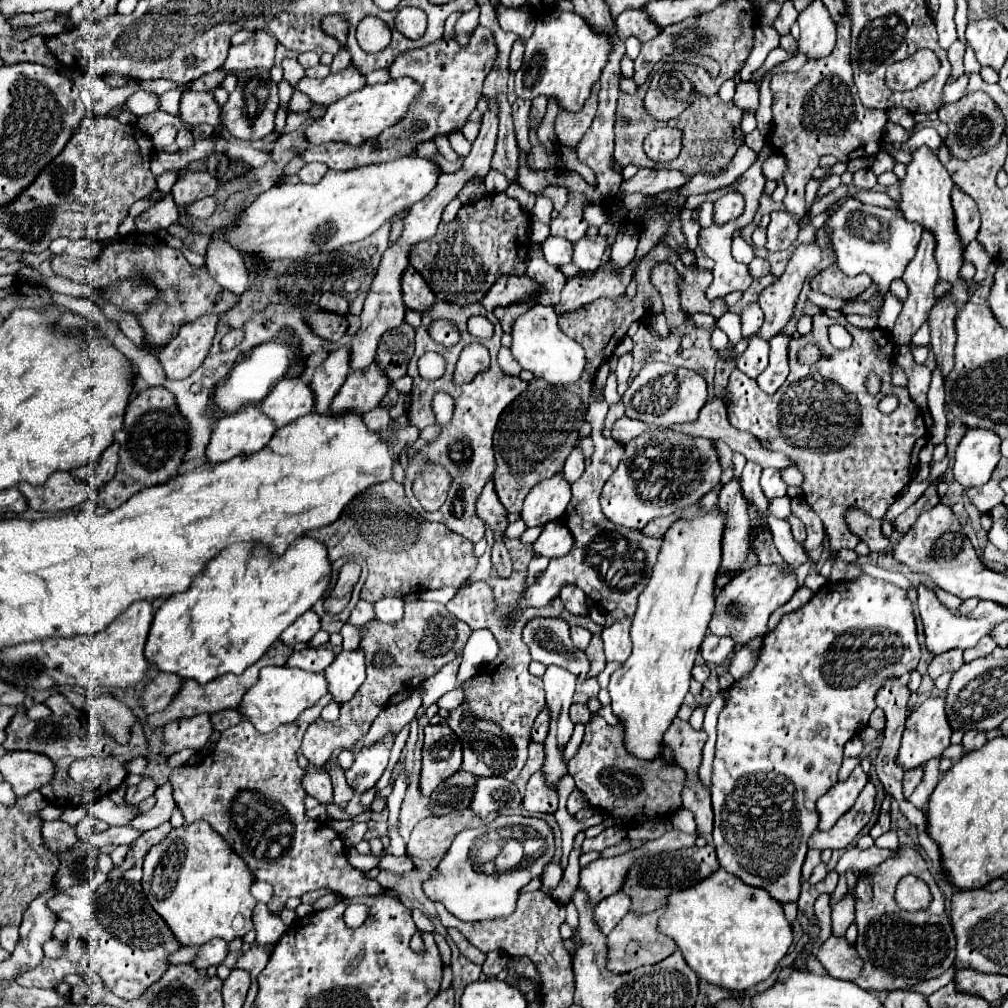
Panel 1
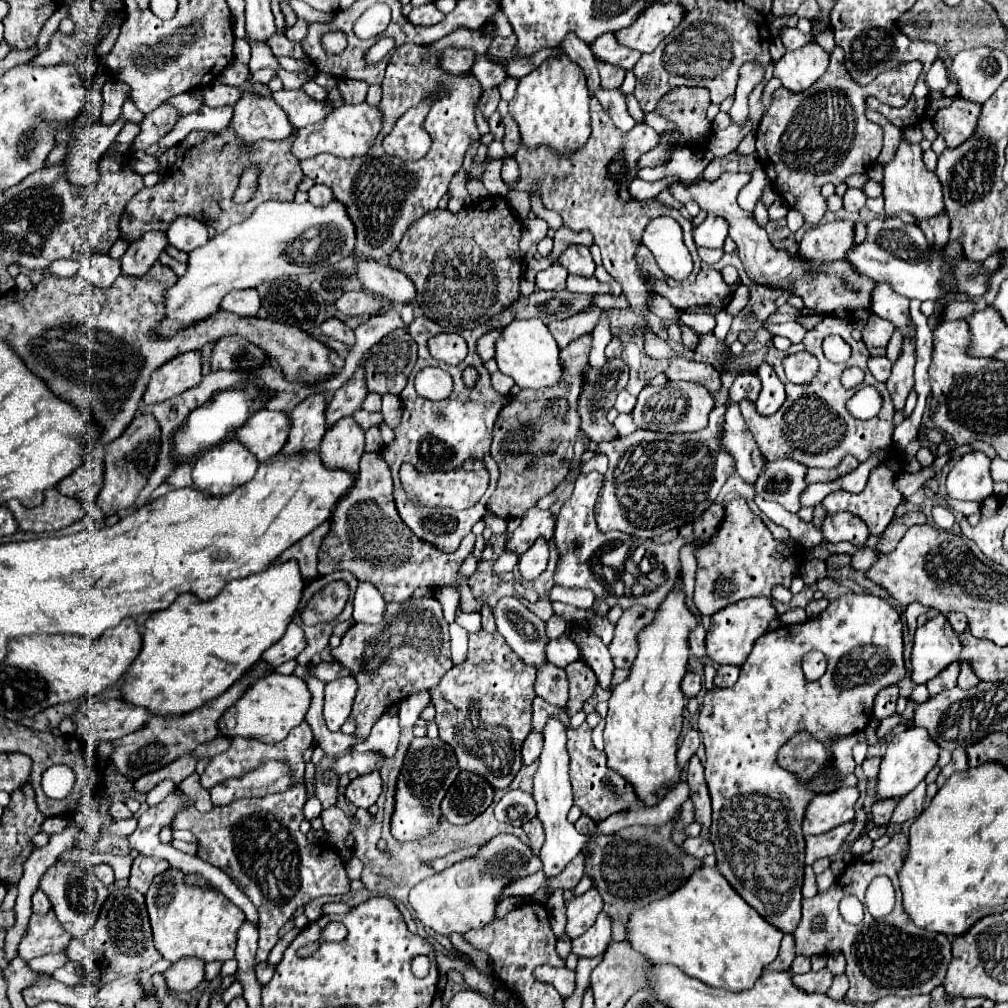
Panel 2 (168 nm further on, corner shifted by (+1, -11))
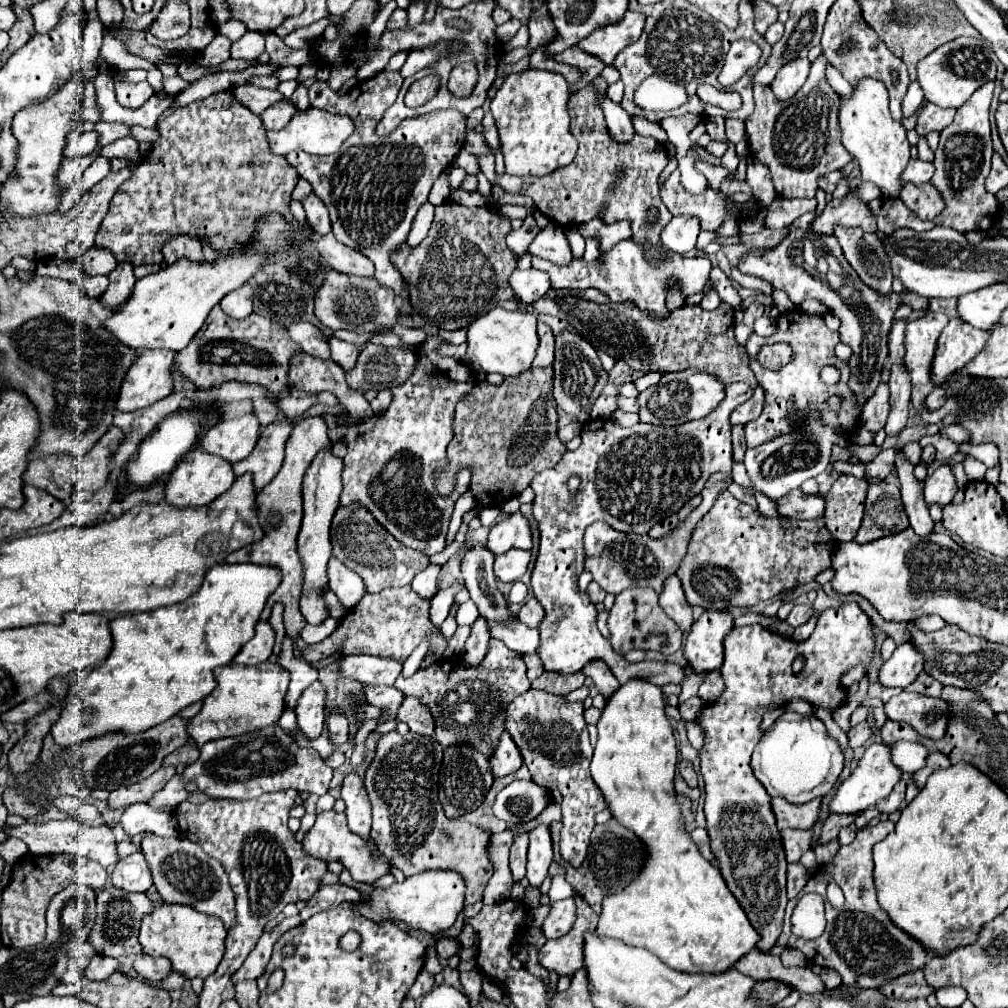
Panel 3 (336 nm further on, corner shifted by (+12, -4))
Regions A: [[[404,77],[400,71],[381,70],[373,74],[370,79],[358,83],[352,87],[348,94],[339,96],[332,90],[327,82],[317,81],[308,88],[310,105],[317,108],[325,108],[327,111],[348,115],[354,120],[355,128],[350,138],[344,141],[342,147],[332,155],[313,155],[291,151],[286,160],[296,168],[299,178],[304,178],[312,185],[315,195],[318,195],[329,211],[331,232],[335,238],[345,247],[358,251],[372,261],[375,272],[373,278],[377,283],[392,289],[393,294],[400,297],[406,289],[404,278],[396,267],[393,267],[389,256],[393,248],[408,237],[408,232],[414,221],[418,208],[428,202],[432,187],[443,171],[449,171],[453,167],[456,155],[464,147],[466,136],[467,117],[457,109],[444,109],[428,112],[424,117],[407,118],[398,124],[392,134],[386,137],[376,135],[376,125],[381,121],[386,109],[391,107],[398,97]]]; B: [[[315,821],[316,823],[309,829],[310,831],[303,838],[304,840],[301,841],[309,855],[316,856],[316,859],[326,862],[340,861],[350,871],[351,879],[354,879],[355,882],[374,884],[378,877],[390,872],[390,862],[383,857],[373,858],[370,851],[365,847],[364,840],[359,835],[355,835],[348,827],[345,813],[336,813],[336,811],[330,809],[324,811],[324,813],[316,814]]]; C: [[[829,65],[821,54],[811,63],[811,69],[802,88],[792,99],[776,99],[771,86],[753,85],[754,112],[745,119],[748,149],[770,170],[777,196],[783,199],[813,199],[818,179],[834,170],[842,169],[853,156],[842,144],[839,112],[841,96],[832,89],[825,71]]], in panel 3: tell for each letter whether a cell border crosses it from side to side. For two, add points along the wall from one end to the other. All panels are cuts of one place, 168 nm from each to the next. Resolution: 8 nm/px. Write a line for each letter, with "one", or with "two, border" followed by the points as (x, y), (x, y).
A: one
B: one
C: one

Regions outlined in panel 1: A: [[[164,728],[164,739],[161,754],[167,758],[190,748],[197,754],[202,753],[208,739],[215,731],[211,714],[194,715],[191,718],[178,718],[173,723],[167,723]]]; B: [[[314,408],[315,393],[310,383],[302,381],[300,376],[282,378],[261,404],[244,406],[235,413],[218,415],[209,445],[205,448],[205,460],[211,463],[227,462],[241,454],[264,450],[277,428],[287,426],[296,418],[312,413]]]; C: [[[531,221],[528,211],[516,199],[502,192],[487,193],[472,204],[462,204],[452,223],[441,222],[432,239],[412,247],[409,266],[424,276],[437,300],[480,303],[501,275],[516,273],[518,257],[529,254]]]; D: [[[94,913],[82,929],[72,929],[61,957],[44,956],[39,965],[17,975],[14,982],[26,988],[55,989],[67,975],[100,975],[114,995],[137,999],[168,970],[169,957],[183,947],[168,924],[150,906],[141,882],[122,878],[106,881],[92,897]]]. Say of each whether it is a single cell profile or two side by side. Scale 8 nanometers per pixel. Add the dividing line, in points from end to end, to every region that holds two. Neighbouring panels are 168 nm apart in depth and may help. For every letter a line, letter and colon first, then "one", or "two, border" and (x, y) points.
A: one
B: two, border (261, 404), (260, 409), (276, 428)
C: one
D: one

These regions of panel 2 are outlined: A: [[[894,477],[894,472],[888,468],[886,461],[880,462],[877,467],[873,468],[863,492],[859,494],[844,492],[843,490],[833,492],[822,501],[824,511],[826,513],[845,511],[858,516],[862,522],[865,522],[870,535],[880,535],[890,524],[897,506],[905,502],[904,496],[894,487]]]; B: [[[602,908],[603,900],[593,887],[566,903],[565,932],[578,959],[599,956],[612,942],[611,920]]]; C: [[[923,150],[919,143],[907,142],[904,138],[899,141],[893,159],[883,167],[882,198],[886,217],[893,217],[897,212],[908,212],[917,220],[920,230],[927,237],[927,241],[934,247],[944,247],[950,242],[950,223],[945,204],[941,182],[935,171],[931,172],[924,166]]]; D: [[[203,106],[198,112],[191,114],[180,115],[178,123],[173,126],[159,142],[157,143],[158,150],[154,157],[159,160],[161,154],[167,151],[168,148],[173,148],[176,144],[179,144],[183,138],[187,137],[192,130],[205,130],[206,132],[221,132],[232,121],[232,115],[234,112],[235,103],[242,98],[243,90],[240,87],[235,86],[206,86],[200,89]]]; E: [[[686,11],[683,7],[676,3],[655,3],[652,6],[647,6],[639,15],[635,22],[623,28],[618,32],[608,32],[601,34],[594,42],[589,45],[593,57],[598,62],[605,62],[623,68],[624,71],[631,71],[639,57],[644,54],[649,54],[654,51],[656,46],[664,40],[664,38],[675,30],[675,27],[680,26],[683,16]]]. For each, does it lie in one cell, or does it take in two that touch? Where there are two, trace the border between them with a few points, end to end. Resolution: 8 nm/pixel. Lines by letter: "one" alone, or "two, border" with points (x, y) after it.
A: one
B: two, border (601, 910), (594, 921), (582, 933), (571, 940)
C: two, border (944, 211), (936, 216), (926, 217), (917, 222)
D: two, border (204, 105), (218, 107), (229, 104), (233, 106)
E: two, border (614, 33), (614, 37), (621, 44), (636, 49), (641, 54)

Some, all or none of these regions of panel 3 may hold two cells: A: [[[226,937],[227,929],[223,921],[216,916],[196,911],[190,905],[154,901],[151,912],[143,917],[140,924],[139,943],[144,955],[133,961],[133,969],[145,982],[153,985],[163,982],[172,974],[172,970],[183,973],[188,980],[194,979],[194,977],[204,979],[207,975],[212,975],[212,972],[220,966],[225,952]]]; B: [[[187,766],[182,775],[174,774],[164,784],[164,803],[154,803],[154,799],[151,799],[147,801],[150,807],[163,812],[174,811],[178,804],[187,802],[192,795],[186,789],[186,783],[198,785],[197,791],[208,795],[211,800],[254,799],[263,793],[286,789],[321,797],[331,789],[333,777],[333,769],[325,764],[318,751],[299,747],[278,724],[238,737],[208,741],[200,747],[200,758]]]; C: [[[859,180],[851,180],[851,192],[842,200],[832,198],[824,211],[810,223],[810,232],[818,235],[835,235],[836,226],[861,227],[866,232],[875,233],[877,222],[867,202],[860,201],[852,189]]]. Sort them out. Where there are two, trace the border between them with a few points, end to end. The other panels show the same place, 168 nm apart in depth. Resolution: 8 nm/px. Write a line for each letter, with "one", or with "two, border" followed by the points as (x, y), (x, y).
A: two, border (144, 954), (165, 956), (170, 961), (173, 969)
B: one
C: one

